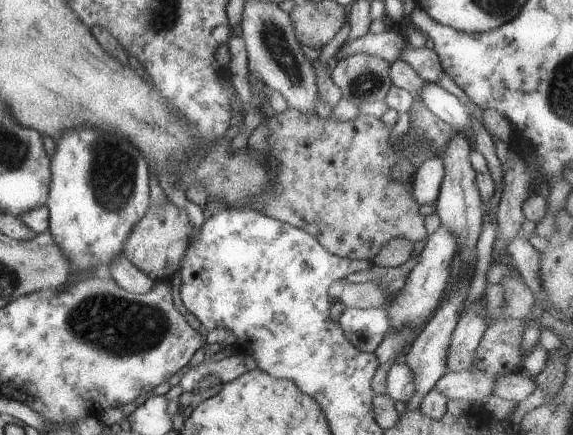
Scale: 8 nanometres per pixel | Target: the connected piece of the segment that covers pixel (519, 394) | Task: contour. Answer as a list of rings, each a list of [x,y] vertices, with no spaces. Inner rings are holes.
[[[515,371],[500,376],[492,386],[492,393],[497,397],[518,403],[529,397],[537,388],[534,378],[526,371]]]

